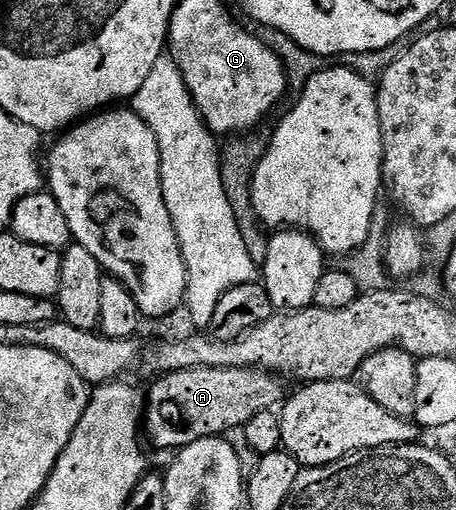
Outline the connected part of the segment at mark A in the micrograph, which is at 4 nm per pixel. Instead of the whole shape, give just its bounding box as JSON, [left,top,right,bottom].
[142,367,285,451]

